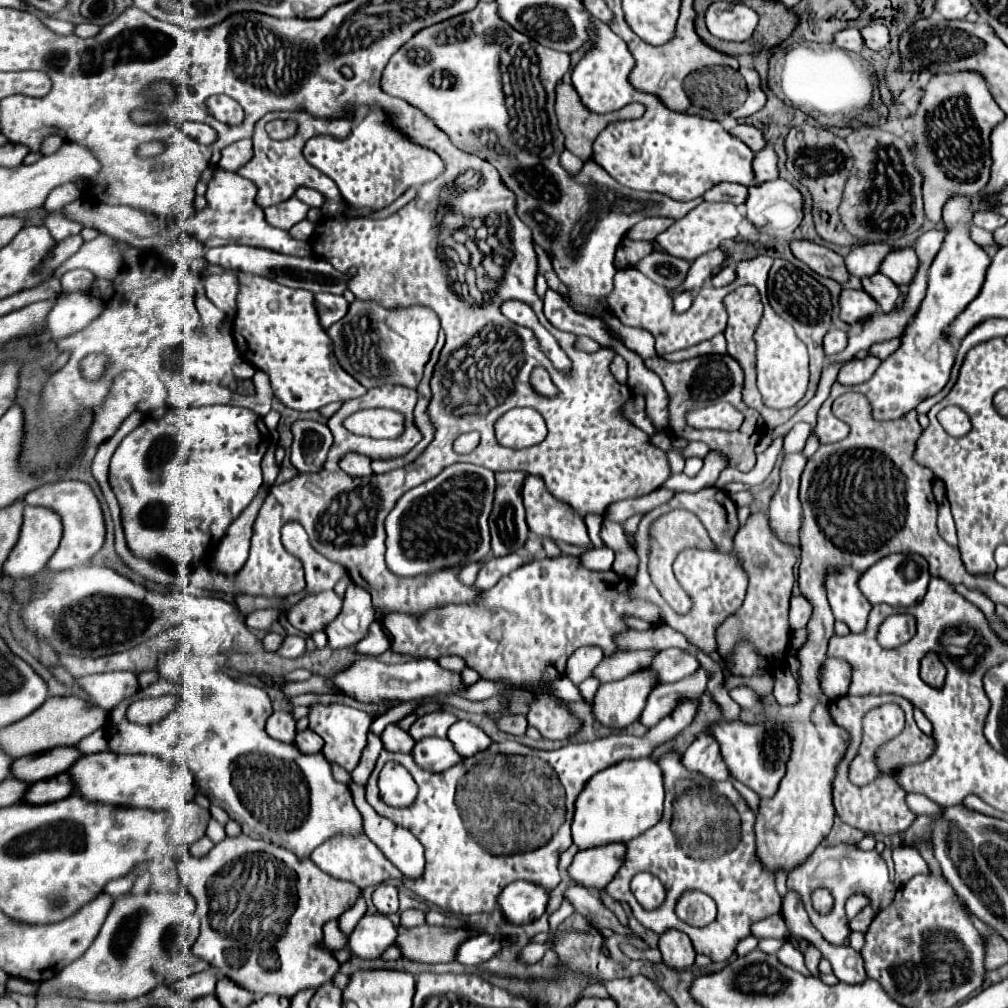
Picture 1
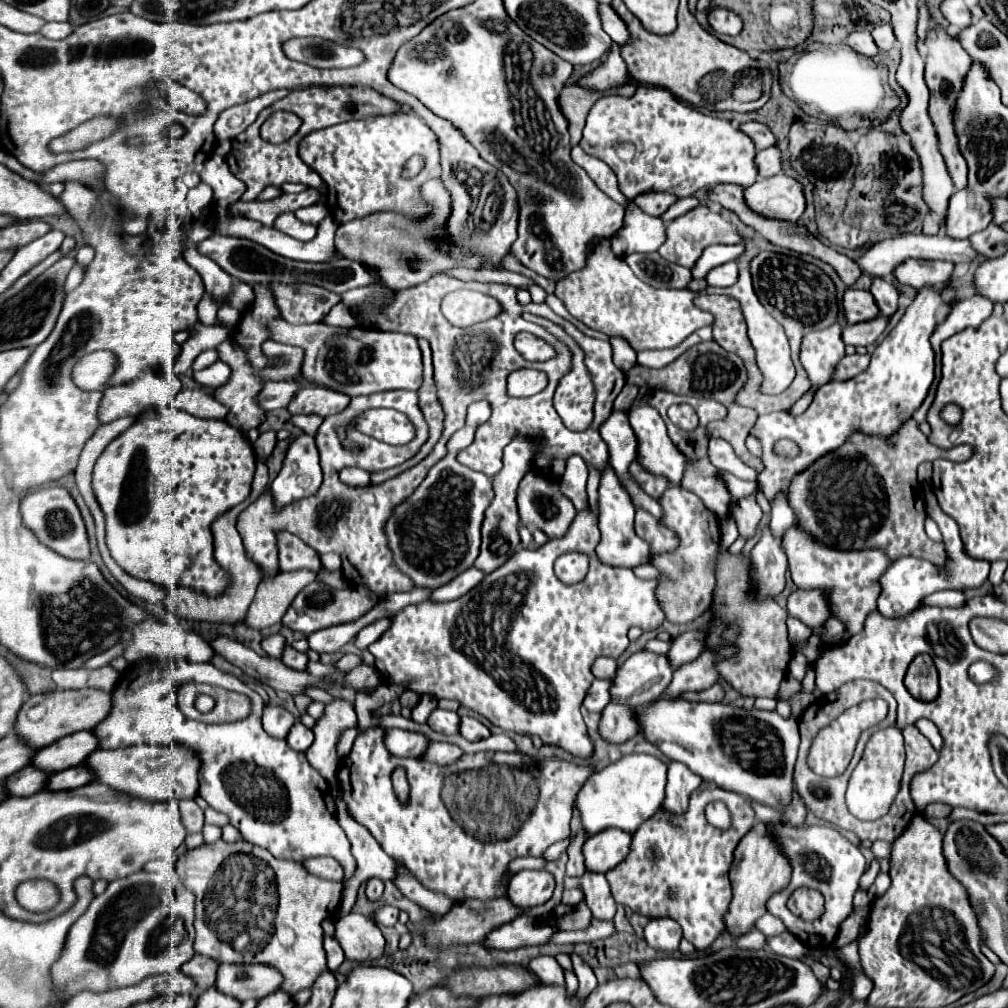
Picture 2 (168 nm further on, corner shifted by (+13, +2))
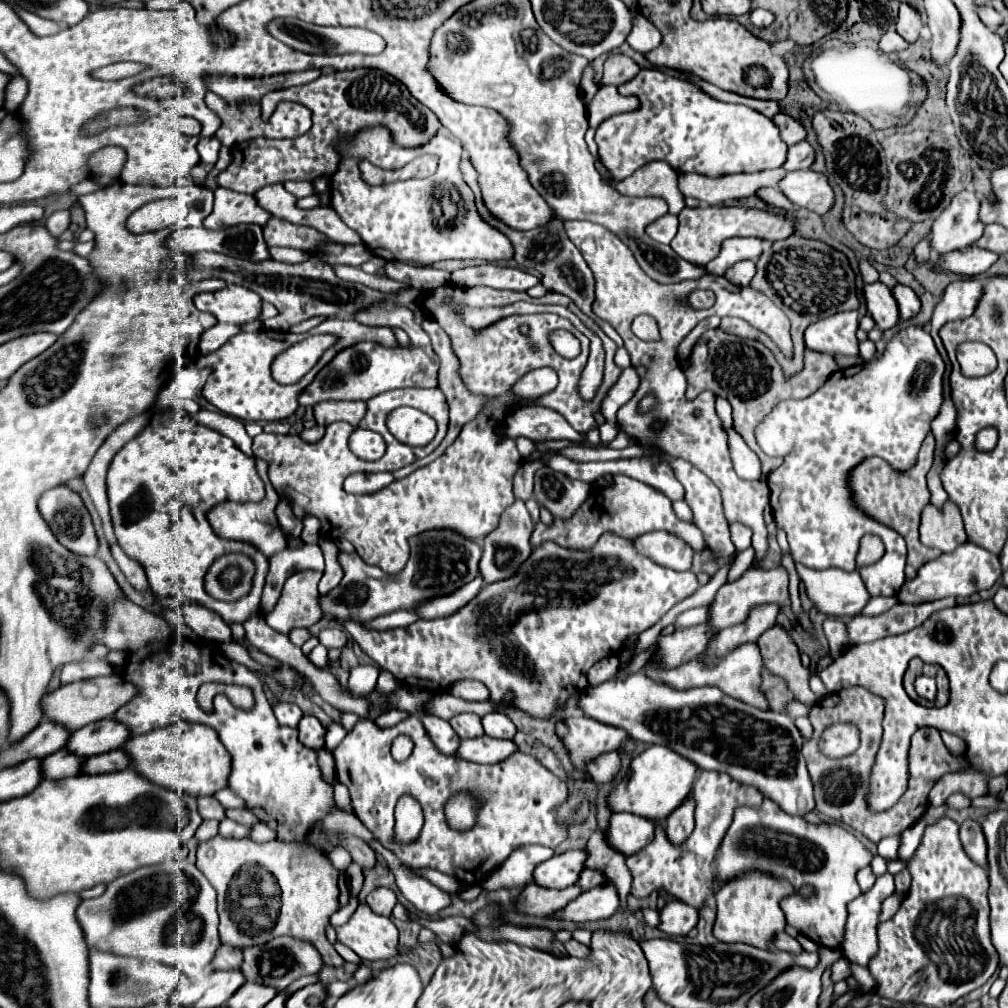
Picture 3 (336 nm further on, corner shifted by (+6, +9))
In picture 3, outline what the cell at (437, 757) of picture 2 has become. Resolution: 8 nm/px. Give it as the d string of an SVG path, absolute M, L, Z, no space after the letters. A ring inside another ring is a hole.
M490 736L480 738L468 738L460 742L458 758L478 762L478 764L498 764L500 760L506 760L518 750L518 746L512 740L498 740Z

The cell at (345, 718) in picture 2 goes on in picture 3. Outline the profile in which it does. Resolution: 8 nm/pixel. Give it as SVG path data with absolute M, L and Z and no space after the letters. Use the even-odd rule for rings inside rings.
M356 666L350 670L350 680L348 680L348 690L354 696L366 696L376 688L380 668L376 666Z

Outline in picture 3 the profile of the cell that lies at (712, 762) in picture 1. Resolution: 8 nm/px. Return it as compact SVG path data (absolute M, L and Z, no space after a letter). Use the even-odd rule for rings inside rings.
M686 800L666 818L666 834L672 844L684 844L694 828L694 800Z

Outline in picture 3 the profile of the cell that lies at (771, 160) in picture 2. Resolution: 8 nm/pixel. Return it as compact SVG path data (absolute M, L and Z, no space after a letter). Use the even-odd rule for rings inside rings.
M804 140L804 142L798 142L798 144L790 146L788 160L786 160L784 168L786 170L808 170L812 166L814 158L816 158L814 148Z

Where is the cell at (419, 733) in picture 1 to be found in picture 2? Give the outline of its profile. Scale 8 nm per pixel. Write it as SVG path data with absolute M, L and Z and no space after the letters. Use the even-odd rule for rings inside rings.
M435 709L429 719L427 725L443 735L455 735L459 731L459 715L453 711L445 711L445 709Z

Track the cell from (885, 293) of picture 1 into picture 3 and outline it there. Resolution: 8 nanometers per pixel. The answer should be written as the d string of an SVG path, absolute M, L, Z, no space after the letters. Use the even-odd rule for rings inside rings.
M898 284L892 292L894 292L894 298L896 298L898 308L900 308L900 318L902 320L912 320L922 308L922 304L920 304L918 296L914 294L914 290L908 288L908 286Z

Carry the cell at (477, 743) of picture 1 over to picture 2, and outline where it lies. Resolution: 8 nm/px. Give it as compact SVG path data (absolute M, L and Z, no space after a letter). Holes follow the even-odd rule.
M473 717L461 719L461 737L465 737L467 741L481 741L481 739L487 739L489 735L491 735L489 729L481 721Z

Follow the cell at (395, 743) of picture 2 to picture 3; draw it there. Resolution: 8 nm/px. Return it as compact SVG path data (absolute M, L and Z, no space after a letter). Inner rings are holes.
M424 714L422 724L440 752L444 752L446 756L456 754L456 748L460 746L460 736L452 730L452 726L446 720L442 720L434 714Z

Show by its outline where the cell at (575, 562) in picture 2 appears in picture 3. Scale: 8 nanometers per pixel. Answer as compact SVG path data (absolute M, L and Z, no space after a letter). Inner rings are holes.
M616 474L612 484L606 488L598 488L592 492L592 496L578 508L578 512L568 518L554 518L554 522L550 526L536 522L536 528L532 532L532 544L540 546L548 540L566 546L566 548L592 548L592 544L596 544L596 540L604 534L604 532L612 532L620 538L638 538L646 532L654 532L654 530L664 530L670 534L676 534L682 540L688 540L688 544L702 552L706 550L702 532L690 524L690 522L682 522L672 508L672 502L658 492L656 488L650 488L648 484L642 484L634 478L628 478L624 474Z

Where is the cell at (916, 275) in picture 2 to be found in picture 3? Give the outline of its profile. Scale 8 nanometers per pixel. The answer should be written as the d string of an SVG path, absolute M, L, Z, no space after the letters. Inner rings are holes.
M968 246L964 250L956 250L956 252L946 254L942 258L942 262L938 264L938 270L964 274L964 276L976 276L976 274L988 270L998 258L1000 258L1000 254L996 254L992 250Z

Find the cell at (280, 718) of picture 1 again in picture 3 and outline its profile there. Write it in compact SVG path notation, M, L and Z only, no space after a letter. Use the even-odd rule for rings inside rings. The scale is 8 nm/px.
M278 702L274 706L274 714L278 722L284 726L296 726L302 718L302 710L296 704L288 704L288 702Z

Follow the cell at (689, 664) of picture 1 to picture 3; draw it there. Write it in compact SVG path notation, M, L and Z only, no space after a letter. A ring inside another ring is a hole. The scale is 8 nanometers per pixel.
M778 566L772 570L750 568L748 572L744 572L744 576L740 580L732 582L732 584L724 584L716 594L716 600L712 602L708 624L716 630L724 630L728 626L744 622L750 616L750 610L758 608L762 604L778 604L780 610L795 622L796 618L791 610L790 592L788 592L788 570L784 566Z

